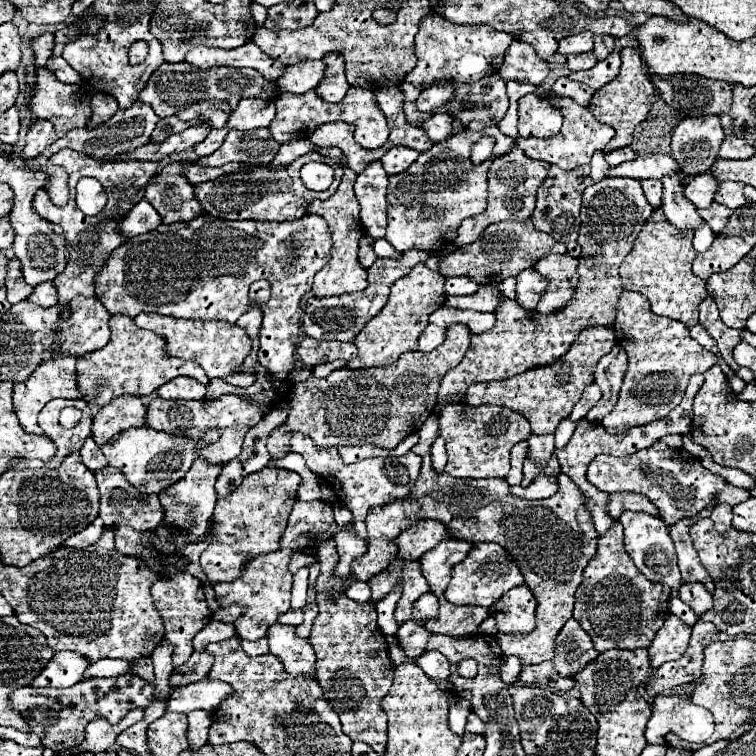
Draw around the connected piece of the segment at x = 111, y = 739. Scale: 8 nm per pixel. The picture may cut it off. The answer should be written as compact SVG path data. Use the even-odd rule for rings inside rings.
M135 709L131 713L127 713L127 717L123 717L117 725L107 723L107 719L99 717L93 719L87 727L85 727L85 741L81 745L77 745L79 753L101 753L101 751L109 751L115 745L115 739L121 731L125 731L127 727L135 725L139 719L143 719L143 709Z

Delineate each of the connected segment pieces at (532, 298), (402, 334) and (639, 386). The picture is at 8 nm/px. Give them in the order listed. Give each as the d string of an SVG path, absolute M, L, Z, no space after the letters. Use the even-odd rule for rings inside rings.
M525 269L517 275L517 303L523 309L533 311L541 299L541 295L547 289L547 279L543 279L541 275L537 275L535 269Z
M417 263L407 277L399 279L391 287L391 297L389 297L387 305L355 337L355 345L359 349L359 355L353 361L349 361L347 367L349 369L363 369L363 367L391 365L399 359L401 353L417 349L419 335L429 325L429 315L433 311L437 311L447 301L443 285L445 285L445 277L439 275L439 271L431 271L423 263Z
M623 291L619 297L613 331L617 343L629 355L629 369L623 379L617 405L601 421L607 433L625 433L631 427L647 425L665 417L681 403L689 377L695 373L705 373L717 363L717 357L711 351L691 339L689 329L683 323L653 315L647 299L633 291Z

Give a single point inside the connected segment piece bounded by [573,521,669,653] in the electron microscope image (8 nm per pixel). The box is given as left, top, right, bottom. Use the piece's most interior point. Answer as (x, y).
(618, 607)

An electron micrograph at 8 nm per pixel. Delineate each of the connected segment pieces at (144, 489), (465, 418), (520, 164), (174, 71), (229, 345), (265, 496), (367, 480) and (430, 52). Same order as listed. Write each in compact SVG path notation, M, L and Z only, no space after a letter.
M143 425L119 433L115 439L111 439L111 443L105 443L101 449L109 465L119 467L133 487L137 487L141 493L159 493L179 481L189 471L191 463L197 459L199 449L207 447L209 443L215 443L217 439L219 431L205 431L201 439L187 439Z
M451 403L447 405L441 415L439 415L439 433L447 441L447 465L445 471L453 477L505 477L509 473L509 451L515 443L529 439L531 427L523 415L505 409L505 407L493 407L493 405L483 405L483 407L473 407L467 403Z
M513 147L511 153L503 155L503 157L497 157L493 159L493 165L487 173L487 191L489 191L489 197L487 197L487 209L475 217L467 217L461 225L459 225L459 231L457 231L457 237L455 237L455 247L463 247L463 245L469 245L471 241L475 241L487 225L491 223L499 223L499 221L509 221L509 219L515 219L515 221L527 221L535 209L535 195L537 195L537 189L541 187L543 179L547 177L549 173L549 163L543 163L543 161L533 161L529 159L519 147Z
M183 61L183 63L163 63L159 69L155 69L155 73L149 77L147 87L141 91L139 101L149 103L159 117L177 115L183 121L201 119L211 127L223 127L239 99L255 97L263 89L279 91L275 81L263 79L263 75L255 69L237 69L237 67L197 69Z
M141 313L135 317L135 323L141 329L149 329L157 335L161 335L167 343L165 351L171 357L181 357L181 359L195 359L205 373L209 375L209 379L223 379L231 385L237 387L247 387L253 383L255 375L253 371L243 371L241 365L245 361L245 357L251 351L251 339L247 335L247 331L243 331L241 327L233 325L233 323L219 323L215 319L207 319L207 321L193 321L193 319L175 319L175 317L165 317L159 313Z
M265 467L257 473L247 475L243 483L231 495L227 495L229 501L217 501L213 523L209 527L211 543L201 553L201 569L205 573L207 585L235 581L241 577L243 565L247 561L265 553L279 551L279 539L287 527L287 517L297 501L299 483L301 475L293 471Z
M297 431L291 433L289 449L293 453L301 453L303 459L307 461L307 467L313 473L317 473L319 477L323 477L327 483L331 483L335 495L355 515L355 531L361 539L367 539L365 515L367 515L369 507L407 497L409 491L413 489L415 479L421 469L421 457L415 453L407 453L401 457L395 457L395 455L373 457L373 459L363 459L361 463L347 465L347 463L343 463L343 459L339 459L339 451L335 447L315 447L315 443L311 443L311 439L307 439L307 435L299 435Z
M429 11L421 19L419 31L415 35L413 51L417 57L417 65L405 77L405 81L413 83L413 85L423 85L423 87L429 87L441 79L475 83L477 79L483 79L501 67L503 55L511 43L513 43L511 35L495 31L493 27L487 27L487 25L455 25L449 19L443 19L443 15Z

